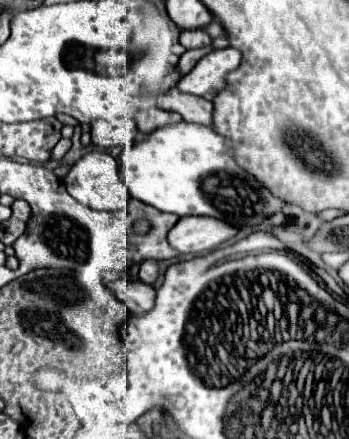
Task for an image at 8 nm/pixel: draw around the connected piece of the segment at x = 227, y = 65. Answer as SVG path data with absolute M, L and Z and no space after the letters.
M235 47L213 49L209 55L197 61L197 65L179 79L177 89L203 99L213 99L221 89L225 89L225 77L235 71L241 63L241 51Z

